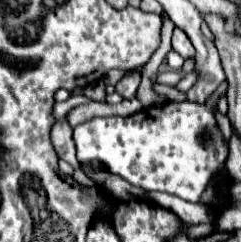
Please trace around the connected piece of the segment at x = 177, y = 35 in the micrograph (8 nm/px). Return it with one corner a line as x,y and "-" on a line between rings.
174,29
174,35
172,35
172,49
176,53
180,53
184,59
186,57
192,57
194,55
194,45
190,45
190,39
186,37
186,33
182,33
182,29

